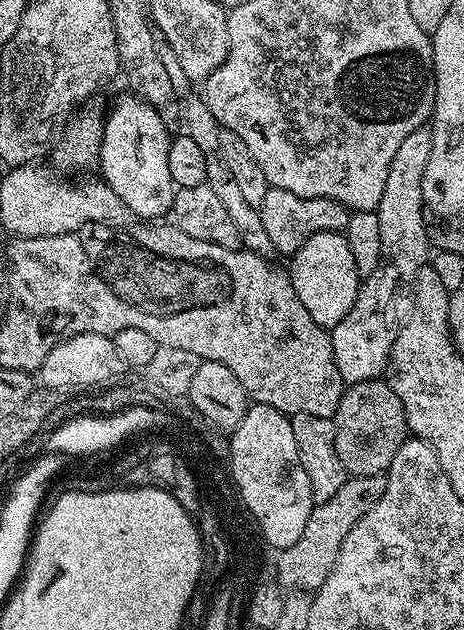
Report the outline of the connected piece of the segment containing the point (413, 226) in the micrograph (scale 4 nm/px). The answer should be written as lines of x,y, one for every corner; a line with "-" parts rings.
428,125
415,128
415,132
411,132
411,136
407,136
407,140
403,140
403,144
399,144
399,148
395,151
395,160
391,160
391,169
387,171
387,184
383,187
383,200
379,200
377,205
377,215
379,216
379,252
381,260
377,263
375,272
364,275
359,292
355,296
355,304
351,304
351,312
347,312
347,316
343,316
343,320
339,320
339,324
332,327
333,335
333,351
335,352
335,368
339,368
339,376
341,381
346,384
354,382
362,382
363,380
371,380
372,378
381,378
385,373
385,368
389,364
389,353
395,344
395,336
399,336
401,325
409,318
409,313
413,311
413,286
417,282
419,272
430,261
431,243
429,241
429,233
425,227
425,205
423,204
423,172
427,172
427,160
431,160
431,136
432,129

